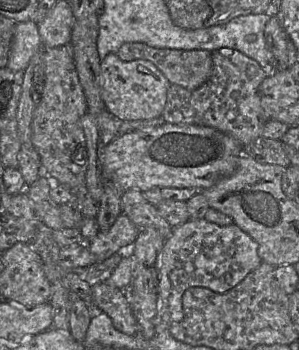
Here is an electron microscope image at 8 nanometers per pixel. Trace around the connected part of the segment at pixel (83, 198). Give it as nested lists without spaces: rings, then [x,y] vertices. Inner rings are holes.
[[[70,45],[44,50],[45,82],[31,125],[31,142],[37,151],[43,174],[73,193],[77,209],[85,218],[95,219],[98,204],[88,192],[85,175],[88,165],[86,138],[81,118],[87,112],[87,101],[76,70]]]

